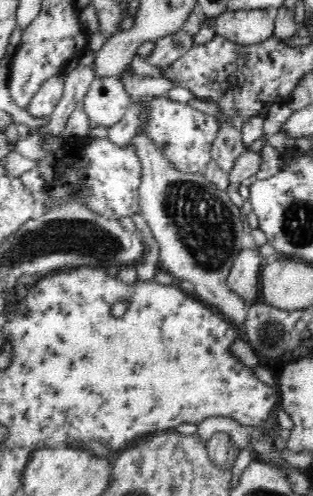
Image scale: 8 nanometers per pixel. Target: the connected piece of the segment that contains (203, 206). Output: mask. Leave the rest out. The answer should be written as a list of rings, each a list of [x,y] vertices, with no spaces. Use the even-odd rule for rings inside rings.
[[[128,70],[120,72],[124,90],[130,94],[130,102],[143,101],[145,111],[141,113],[137,132],[131,139],[132,148],[138,154],[141,165],[141,183],[138,190],[140,201],[139,213],[146,220],[153,239],[159,246],[161,268],[171,274],[175,282],[189,281],[194,287],[201,303],[216,307],[216,311],[229,319],[232,325],[243,329],[247,316],[244,300],[230,292],[227,277],[233,261],[242,251],[244,241],[244,223],[240,216],[247,208],[238,208],[230,199],[228,192],[218,189],[210,183],[201,172],[182,172],[167,161],[164,153],[157,147],[148,132],[144,130],[147,113],[150,113],[151,102],[156,98],[166,97],[176,87],[174,82],[154,77],[138,77]]]

